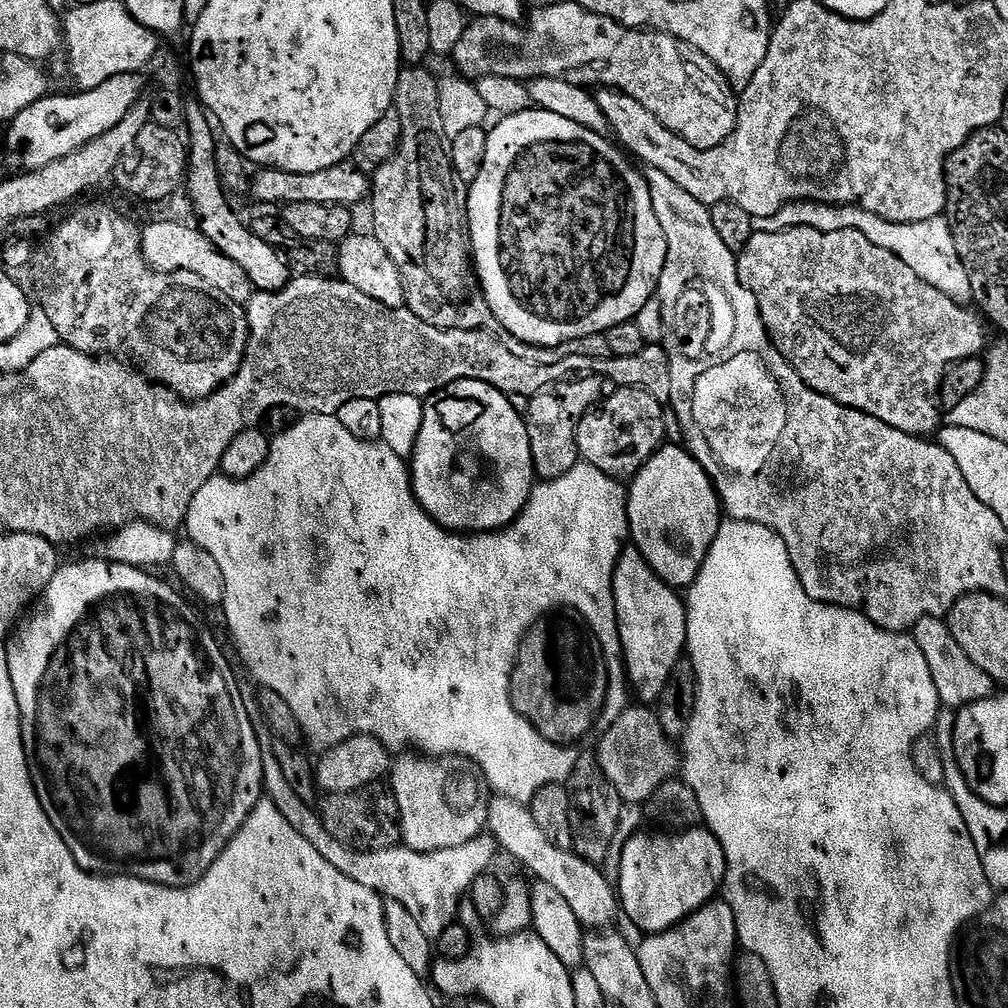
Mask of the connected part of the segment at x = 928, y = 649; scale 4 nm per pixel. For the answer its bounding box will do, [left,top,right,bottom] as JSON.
[910,616,994,710]

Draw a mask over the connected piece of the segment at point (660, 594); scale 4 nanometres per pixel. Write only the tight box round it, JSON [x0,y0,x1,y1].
[612,546,688,706]

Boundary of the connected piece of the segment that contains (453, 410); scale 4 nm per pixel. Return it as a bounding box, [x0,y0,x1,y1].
[410,380,534,534]

